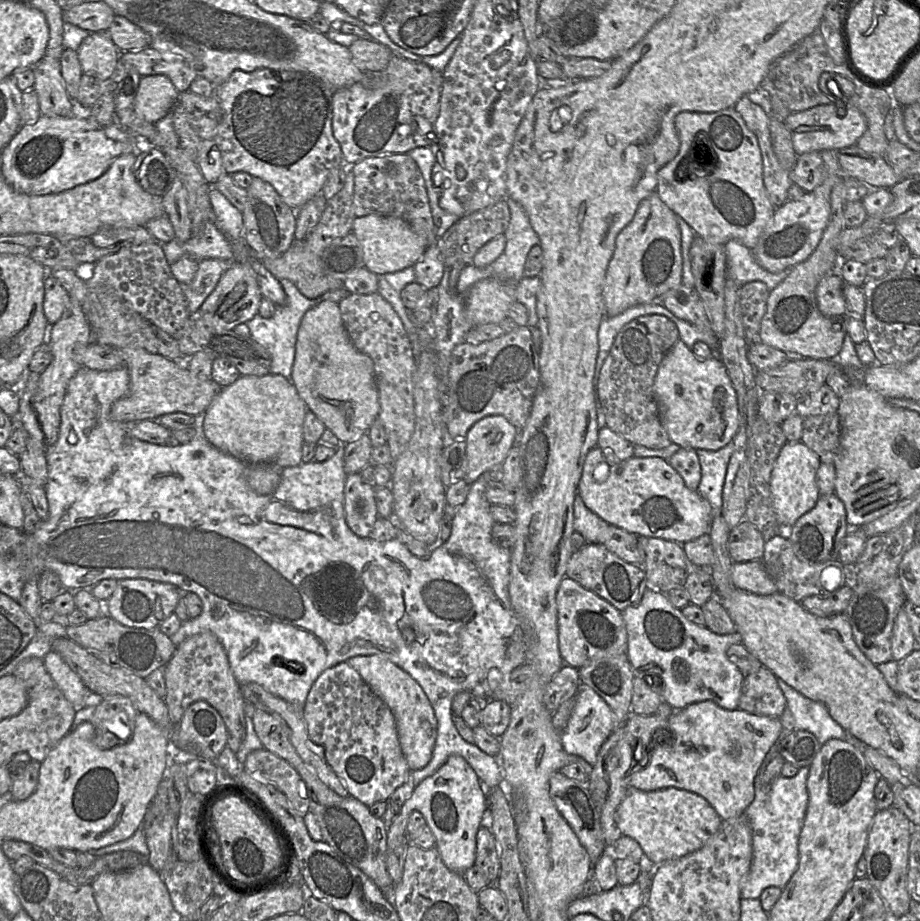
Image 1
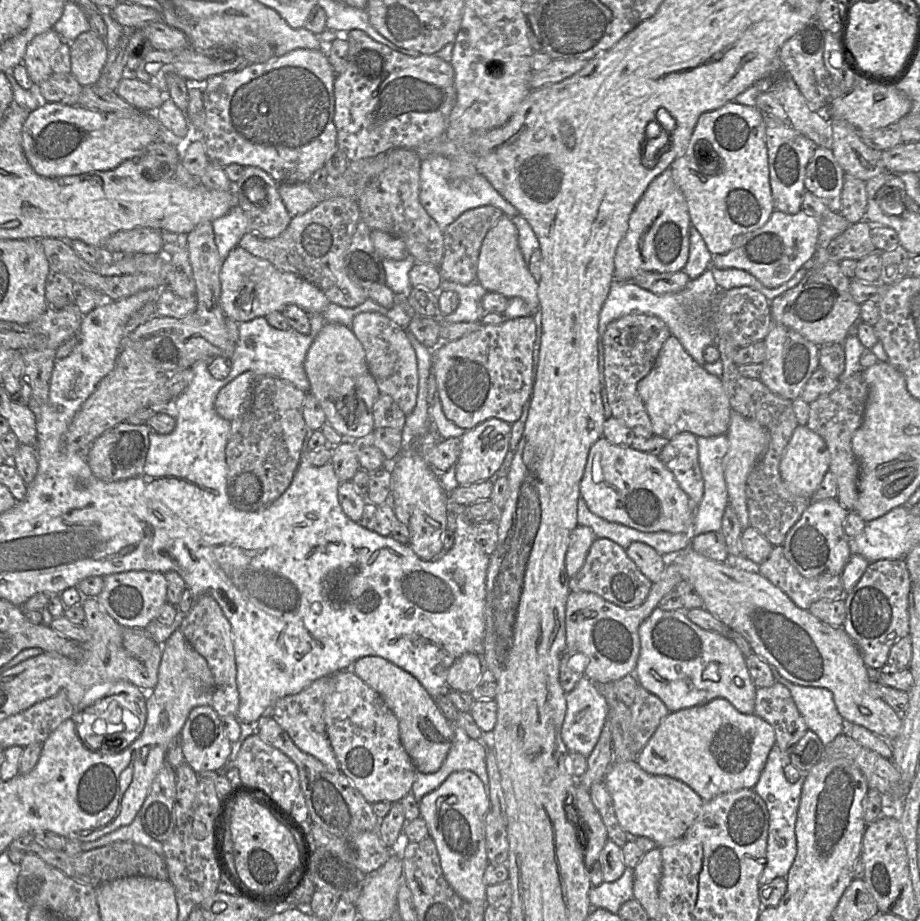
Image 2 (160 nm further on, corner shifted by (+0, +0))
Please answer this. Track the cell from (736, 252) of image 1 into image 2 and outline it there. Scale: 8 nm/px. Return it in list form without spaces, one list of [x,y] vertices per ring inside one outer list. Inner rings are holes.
[[[710,266],[709,269],[719,288],[718,290],[729,290],[735,287],[748,286],[765,295],[770,303],[775,297],[798,285],[806,274],[806,268],[800,268],[786,283],[776,288],[768,288],[745,270],[736,268],[718,269],[713,266]]]

